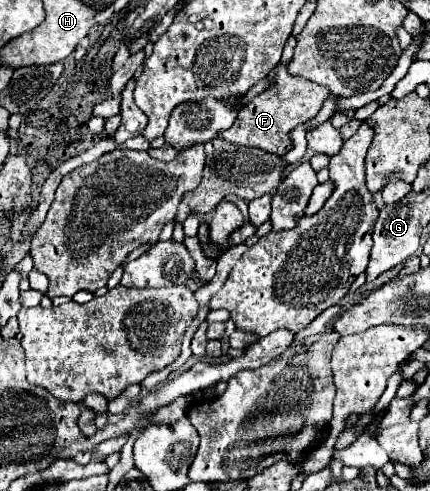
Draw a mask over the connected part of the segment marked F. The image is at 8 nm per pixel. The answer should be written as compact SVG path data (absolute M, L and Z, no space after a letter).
M284 62L270 70L268 80L270 86L238 112L238 118L230 130L222 130L222 134L218 136L238 146L254 146L270 154L284 156L288 152L288 132L294 126L314 118L324 100L330 96L330 90L326 90L326 86L318 86L316 82L290 74Z

